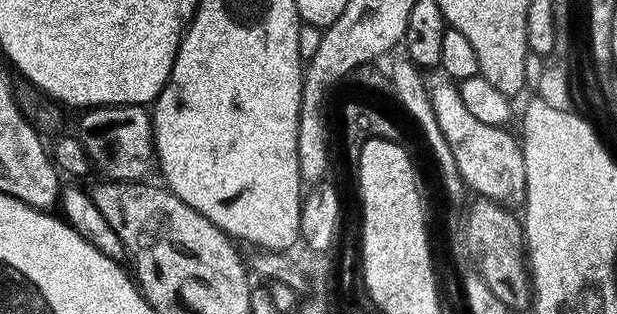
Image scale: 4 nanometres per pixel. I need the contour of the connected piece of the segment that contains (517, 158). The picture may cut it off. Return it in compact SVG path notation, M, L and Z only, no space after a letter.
M440 80L440 83L430 90L434 116L437 117L438 127L446 138L450 150L453 152L454 161L458 166L458 172L469 191L473 195L488 198L492 202L499 202L502 206L516 208L523 203L526 192L526 160L524 159L523 145L511 134L511 129L503 126L491 126L482 124L482 120L476 119L474 115L462 104L462 96L459 89L451 81Z

